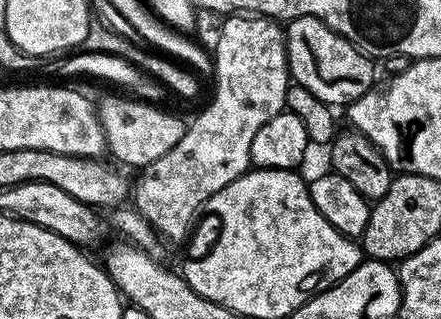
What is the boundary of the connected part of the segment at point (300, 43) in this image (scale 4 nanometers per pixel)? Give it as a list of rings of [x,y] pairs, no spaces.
[[[298,16],[296,20],[286,21],[285,35],[287,37],[287,71],[294,83],[305,86],[309,94],[317,94],[321,102],[332,106],[350,106],[357,98],[365,95],[376,83],[375,68],[372,57],[366,56],[355,45],[350,44],[340,32],[334,32],[321,18]]]

